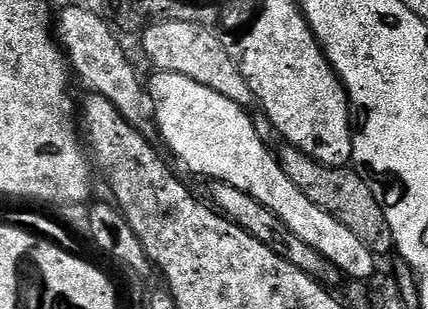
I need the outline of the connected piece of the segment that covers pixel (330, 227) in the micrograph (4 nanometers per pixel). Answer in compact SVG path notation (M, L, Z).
M158 71L155 76L157 77L153 81L148 81L147 87L157 104L156 120L160 139L162 141L165 139L166 146L195 175L209 176L210 181L222 180L224 184L243 190L243 194L251 194L251 198L259 198L259 202L263 202L267 210L279 214L279 218L283 218L283 222L287 222L287 226L291 226L291 231L299 238L303 238L307 246L311 246L319 254L323 254L323 258L330 260L340 270L342 277L349 279L350 276L353 280L365 282L378 271L379 260L371 249L363 242L359 242L359 238L355 238L355 234L351 234L351 230L347 230L343 222L327 214L327 210L319 210L319 206L315 206L315 202L311 202L311 198L307 198L307 194L303 194L303 190L299 190L299 186L295 186L295 182L291 182L291 178L283 174L280 159L274 153L272 156L269 153L270 145L260 140L255 126L252 125L250 113L244 107L183 74Z

